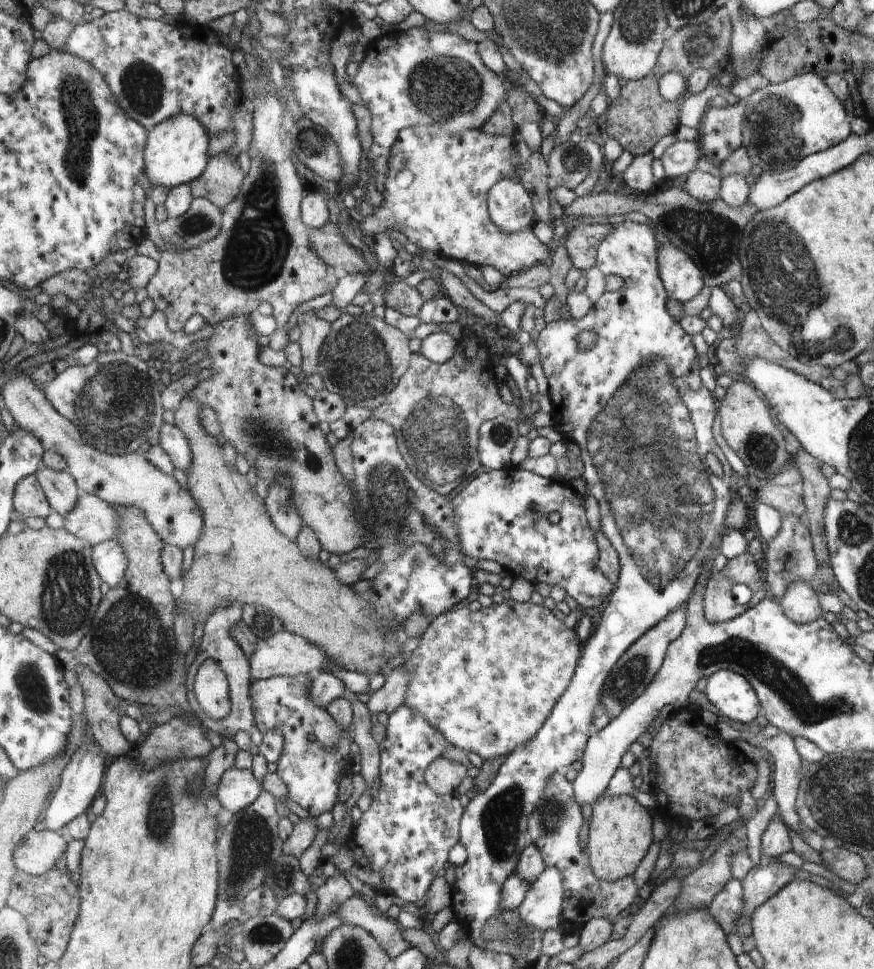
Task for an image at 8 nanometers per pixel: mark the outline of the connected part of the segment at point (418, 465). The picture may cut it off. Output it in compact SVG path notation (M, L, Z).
M463 312L466 320L465 334L458 341L454 356L444 364L434 363L423 357L420 353L413 353L409 364L409 370L397 382L396 388L389 394L388 400L374 410L372 419L384 420L390 423L398 435L398 446L408 454L410 466L413 466L414 474L419 475L426 482L435 485L434 492L448 496L452 488L460 486L464 480L468 480L478 468L480 458L478 456L479 428L488 419L504 417L518 421L521 416L516 404L500 400L498 396L498 380L494 374L492 358L488 352L488 346L480 340L470 328L470 324L476 321L472 314Z

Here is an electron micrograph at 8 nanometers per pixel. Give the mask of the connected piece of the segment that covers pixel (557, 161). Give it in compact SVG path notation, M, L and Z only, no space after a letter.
M578 143L556 144L548 156L549 176L558 186L574 190L590 174L589 162L588 153Z

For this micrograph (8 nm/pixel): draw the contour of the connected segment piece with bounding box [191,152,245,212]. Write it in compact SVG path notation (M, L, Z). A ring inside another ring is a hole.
M220 152L213 156L208 170L191 184L196 198L206 197L226 212L228 206L240 196L244 180L238 156Z

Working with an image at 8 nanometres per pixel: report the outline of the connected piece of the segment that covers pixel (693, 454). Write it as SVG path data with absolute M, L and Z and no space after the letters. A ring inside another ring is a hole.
M623 221L621 224L612 225L612 232L600 242L597 248L595 266L600 268L605 275L616 274L616 276L620 276L624 280L625 286L618 291L606 291L602 294L595 307L588 311L584 318L578 320L555 320L554 322L546 323L546 326L540 330L537 341L535 341L538 347L540 366L542 366L542 372L544 372L544 376L548 380L548 394L550 396L550 402L552 402L552 408L549 411L551 413L553 428L561 433L563 437L566 436L567 442L571 441L578 444L580 450L582 450L581 458L584 463L582 478L587 482L588 494L594 496L596 502L598 502L602 516L602 534L606 535L606 538L609 538L612 546L616 549L619 556L620 570L618 582L616 583L617 589L614 590L613 596L610 597L608 606L604 607L600 620L596 623L594 634L583 644L582 662L578 662L578 674L574 674L574 682L570 682L570 690L566 690L566 694L562 693L562 702L558 702L558 706L554 706L554 714L550 714L550 722L546 722L546 726L541 726L542 734L536 734L537 737L534 737L533 741L526 742L525 746L520 746L518 750L513 750L513 753L506 757L506 762L500 766L490 786L469 800L466 806L465 816L462 817L461 844L466 849L467 859L463 865L454 867L456 878L451 889L452 907L450 910L452 916L459 923L460 930L466 930L468 932L468 936L472 938L472 942L474 942L476 947L484 948L487 951L494 951L495 953L508 953L511 950L504 941L505 936L504 938L498 936L494 940L486 940L486 938L482 938L480 928L488 920L492 920L492 918L498 919L502 914L502 910L504 910L502 908L502 902L504 902L502 898L504 898L505 884L514 875L518 875L518 860L521 858L524 850L531 844L528 833L529 817L542 801L542 792L546 790L546 778L550 774L554 774L556 770L560 770L564 766L570 766L576 760L582 758L586 740L589 740L588 734L590 734L590 726L592 726L592 720L594 720L594 710L600 706L600 696L602 696L602 690L605 688L605 682L612 673L613 667L624 656L626 650L638 638L642 638L650 629L653 629L658 622L662 622L672 610L680 608L682 604L687 604L690 598L694 596L694 586L697 586L698 578L701 576L702 570L704 570L706 562L710 560L710 548L716 542L716 538L726 532L726 529L723 528L724 522L734 498L735 492L730 487L733 470L726 457L724 457L724 453L720 450L720 446L714 442L714 436L712 436L712 420L714 420L714 414L716 414L716 406L714 406L712 396L708 394L708 388L704 388L702 382L700 382L700 378L698 378L698 370L700 370L700 366L698 366L699 356L696 356L696 352L694 352L694 346L692 346L692 340L690 340L691 336L688 336L688 333L680 328L678 322L674 322L674 318L668 314L669 310L666 310L668 306L666 304L666 298L669 298L669 296L666 296L667 290L658 270L659 244L658 240L656 240L656 230L652 226L646 226L646 224L639 224L633 221ZM584 330L586 332L594 332L598 336L596 338L596 344L592 348L588 348L588 350L580 350L578 348L578 340L576 340L578 334L584 332Z

